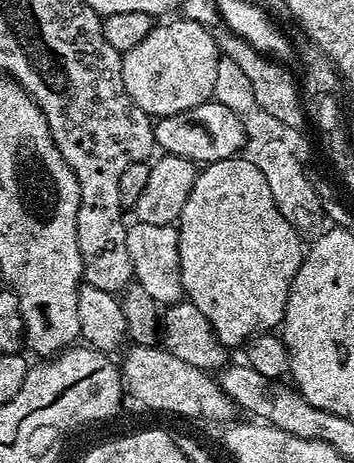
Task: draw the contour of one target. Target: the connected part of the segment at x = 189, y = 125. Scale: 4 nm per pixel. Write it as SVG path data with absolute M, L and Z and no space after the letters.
M211 99L188 111L157 118L154 121L154 143L163 154L171 153L195 163L228 159L243 152L246 129L242 121L243 118L224 107L224 103Z

